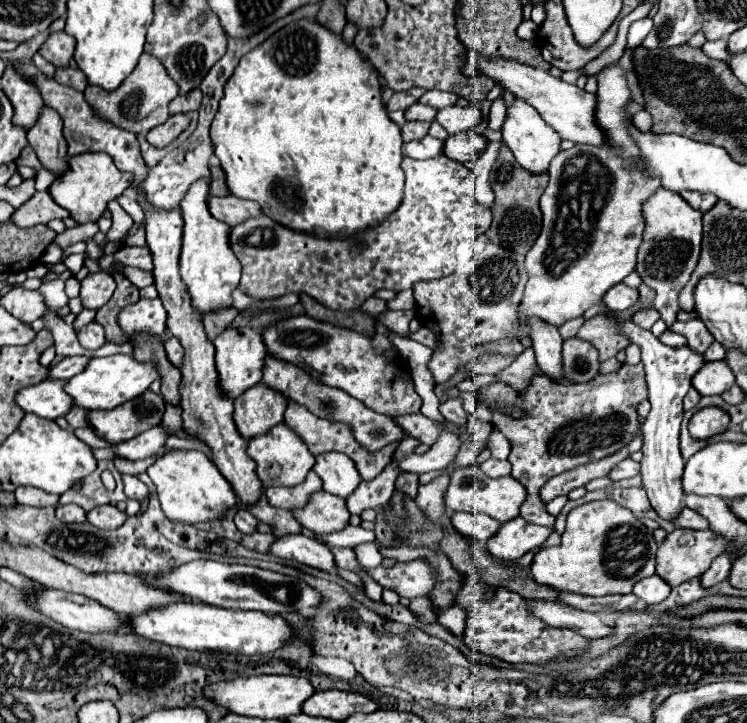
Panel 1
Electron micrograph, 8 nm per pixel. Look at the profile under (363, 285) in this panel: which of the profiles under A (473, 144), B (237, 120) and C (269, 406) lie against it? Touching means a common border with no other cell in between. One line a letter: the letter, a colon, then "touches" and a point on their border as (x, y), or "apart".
A: touches (451, 159)
B: touches (352, 233)
C: apart

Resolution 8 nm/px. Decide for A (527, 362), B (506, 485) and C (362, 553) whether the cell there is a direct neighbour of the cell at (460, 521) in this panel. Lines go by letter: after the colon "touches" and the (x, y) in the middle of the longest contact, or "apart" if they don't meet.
A: apart
B: touches (477, 512)
C: apart

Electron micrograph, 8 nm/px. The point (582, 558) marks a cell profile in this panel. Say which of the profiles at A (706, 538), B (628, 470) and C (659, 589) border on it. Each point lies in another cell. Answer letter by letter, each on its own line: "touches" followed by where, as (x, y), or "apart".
A: touches (655, 558)
B: apart
C: touches (641, 579)

